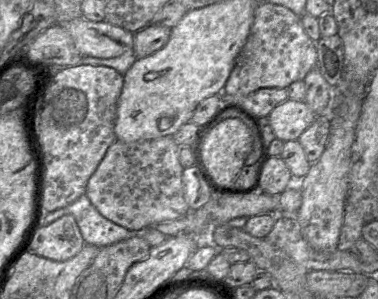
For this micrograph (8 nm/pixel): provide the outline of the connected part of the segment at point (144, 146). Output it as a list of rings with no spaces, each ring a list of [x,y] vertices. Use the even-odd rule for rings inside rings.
[[[173,136],[129,143],[116,140],[90,177],[85,195],[101,215],[134,232],[179,219],[191,211],[185,200],[179,148]]]

